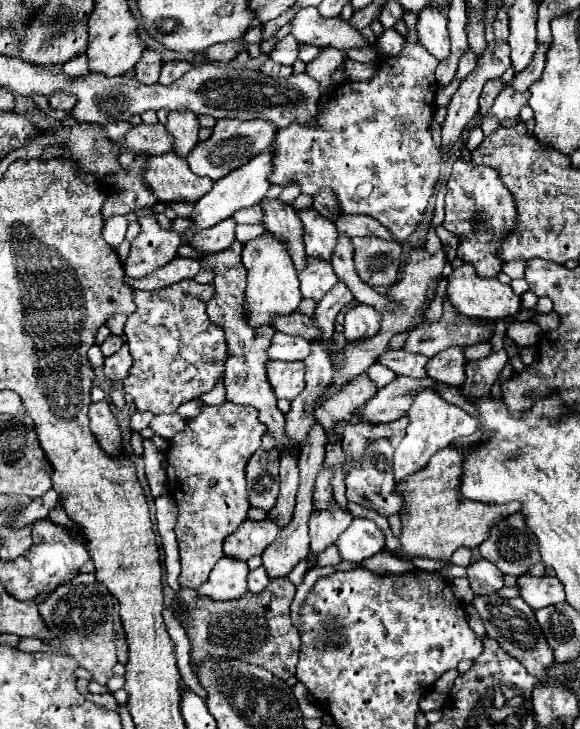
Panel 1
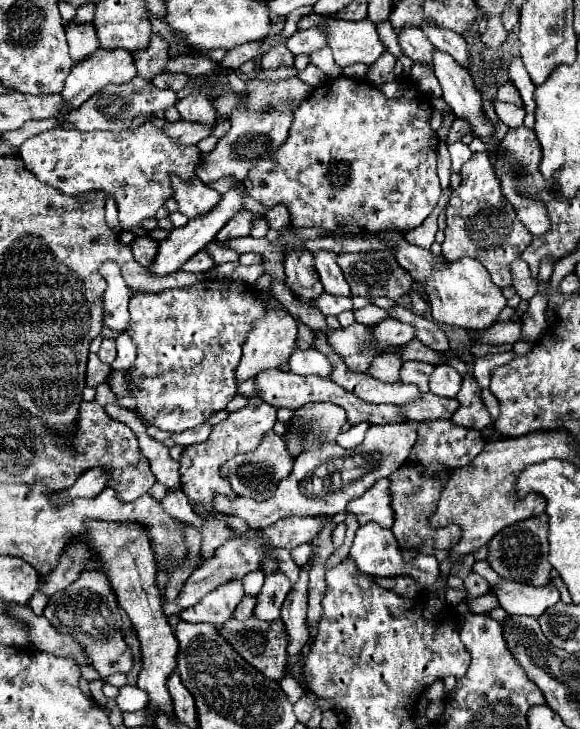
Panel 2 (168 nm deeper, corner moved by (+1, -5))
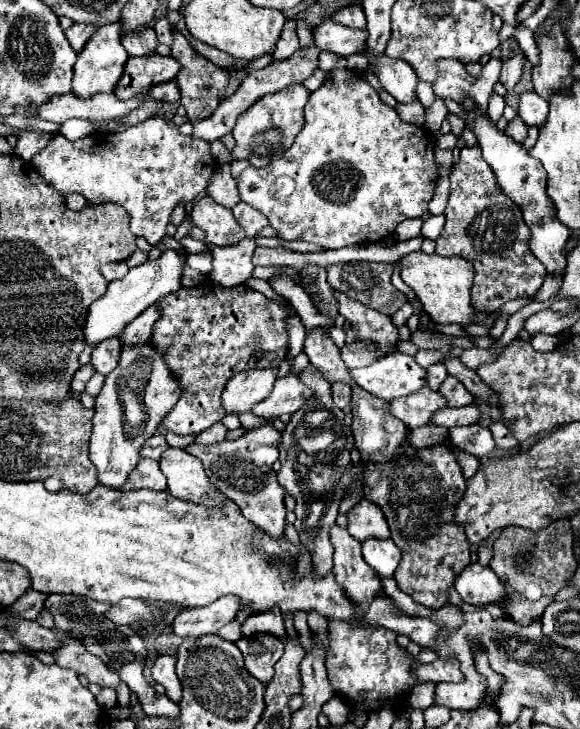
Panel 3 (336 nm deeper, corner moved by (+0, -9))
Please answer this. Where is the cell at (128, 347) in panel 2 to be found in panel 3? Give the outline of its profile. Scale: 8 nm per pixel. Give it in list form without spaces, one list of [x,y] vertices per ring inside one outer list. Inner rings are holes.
[[[155,306],[147,308],[147,312],[139,314],[131,324],[127,324],[119,336],[121,344],[145,344],[151,338],[151,328],[155,320],[159,318],[159,312]]]

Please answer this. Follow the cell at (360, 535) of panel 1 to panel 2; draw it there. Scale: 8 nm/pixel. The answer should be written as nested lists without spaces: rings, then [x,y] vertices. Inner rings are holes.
[[[372,522],[358,528],[350,548],[350,558],[354,558],[356,566],[364,574],[378,578],[400,576],[406,566],[392,530]]]

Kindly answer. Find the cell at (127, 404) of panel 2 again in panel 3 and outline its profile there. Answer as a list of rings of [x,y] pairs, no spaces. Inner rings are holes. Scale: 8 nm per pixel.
[[[145,344],[143,348],[121,348],[119,368],[105,376],[105,384],[95,398],[89,456],[97,468],[97,480],[103,486],[123,486],[131,468],[135,468],[139,462],[139,450],[143,442],[157,434],[163,416],[179,398],[177,380],[165,366],[163,356],[153,350],[155,348],[151,348],[151,344]]]

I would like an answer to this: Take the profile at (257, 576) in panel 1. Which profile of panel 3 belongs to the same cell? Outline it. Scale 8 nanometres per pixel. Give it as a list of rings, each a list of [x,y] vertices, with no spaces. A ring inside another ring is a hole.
[[[233,620],[231,624],[227,624],[227,626],[219,632],[219,638],[229,640],[229,642],[237,642],[239,636],[241,636],[241,622],[237,622],[237,620]]]

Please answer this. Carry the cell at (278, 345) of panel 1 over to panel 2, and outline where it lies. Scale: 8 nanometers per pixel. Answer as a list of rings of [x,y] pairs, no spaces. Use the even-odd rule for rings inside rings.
[[[310,348],[310,350],[294,350],[294,354],[288,360],[288,366],[292,372],[296,374],[314,374],[314,376],[322,376],[322,378],[330,378],[332,374],[332,362],[318,350]]]

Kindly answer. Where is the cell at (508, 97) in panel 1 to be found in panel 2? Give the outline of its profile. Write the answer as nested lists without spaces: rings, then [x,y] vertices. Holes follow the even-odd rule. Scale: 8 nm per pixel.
[[[512,82],[502,84],[502,86],[498,88],[498,96],[496,96],[496,98],[502,100],[502,102],[512,102],[512,104],[516,104],[516,106],[522,106],[522,98],[520,98],[520,94],[518,94],[518,90],[514,88]]]

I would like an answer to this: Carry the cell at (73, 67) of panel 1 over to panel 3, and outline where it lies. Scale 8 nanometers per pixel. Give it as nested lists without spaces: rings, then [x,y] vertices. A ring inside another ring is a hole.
[[[73,24],[69,30],[65,30],[65,36],[71,44],[71,48],[79,54],[83,46],[89,42],[89,38],[95,34],[97,26],[95,24]]]

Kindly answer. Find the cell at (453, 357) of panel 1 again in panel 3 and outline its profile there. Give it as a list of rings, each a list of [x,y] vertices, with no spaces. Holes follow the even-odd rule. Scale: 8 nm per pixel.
[[[447,376],[445,382],[439,388],[441,396],[447,400],[447,406],[467,406],[473,402],[471,392],[467,392],[467,388],[453,376]]]

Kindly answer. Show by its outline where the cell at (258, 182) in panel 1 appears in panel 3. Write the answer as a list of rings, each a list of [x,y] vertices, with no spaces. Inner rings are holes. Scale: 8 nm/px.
[[[165,250],[157,260],[147,260],[141,266],[129,268],[127,276],[123,276],[121,280],[109,282],[107,292],[99,300],[95,300],[89,308],[87,324],[85,324],[85,344],[99,344],[107,338],[119,336],[119,332],[123,330],[123,324],[129,324],[135,316],[139,316],[149,306],[153,306],[159,298],[171,292],[177,292],[181,288],[185,260],[187,260],[187,252]]]

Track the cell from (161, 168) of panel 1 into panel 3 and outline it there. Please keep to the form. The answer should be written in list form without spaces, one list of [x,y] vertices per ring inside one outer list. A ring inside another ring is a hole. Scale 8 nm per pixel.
[[[209,196],[193,204],[191,220],[205,232],[207,240],[215,246],[231,246],[245,238],[243,230],[239,228],[239,224],[235,224],[235,218],[231,216],[231,210],[217,204]]]

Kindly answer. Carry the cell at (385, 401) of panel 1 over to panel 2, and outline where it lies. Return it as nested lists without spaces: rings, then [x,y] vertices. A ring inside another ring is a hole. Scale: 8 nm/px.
[[[432,392],[424,394],[424,398],[406,404],[400,408],[408,422],[420,422],[420,420],[434,420],[434,418],[450,418],[458,410],[458,400],[440,398]]]

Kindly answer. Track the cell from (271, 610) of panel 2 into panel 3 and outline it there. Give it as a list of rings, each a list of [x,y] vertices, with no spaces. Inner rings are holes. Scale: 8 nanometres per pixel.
[[[271,608],[267,612],[257,612],[257,614],[249,616],[243,622],[241,636],[251,636],[255,632],[267,632],[267,634],[273,634],[273,636],[279,636],[281,640],[285,640],[287,632],[285,632],[281,610],[279,608]]]

